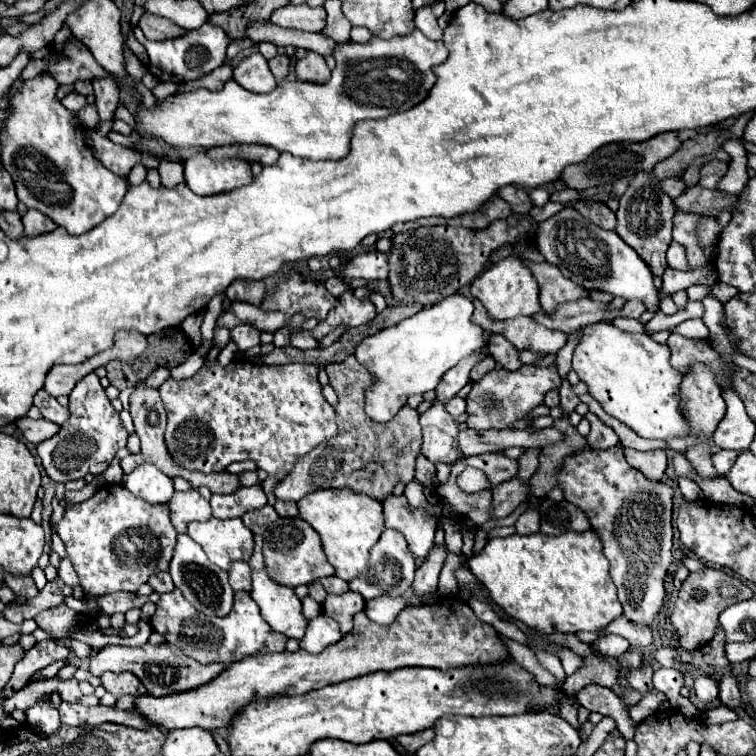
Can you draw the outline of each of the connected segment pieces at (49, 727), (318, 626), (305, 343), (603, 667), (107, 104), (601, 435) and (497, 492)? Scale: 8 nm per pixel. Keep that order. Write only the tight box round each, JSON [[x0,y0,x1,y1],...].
[[26,700,60,736],[300,614,342,654],[290,332,318,350],[564,646,618,694],[92,76,120,122],[586,412,618,450],[490,478,530,518]]

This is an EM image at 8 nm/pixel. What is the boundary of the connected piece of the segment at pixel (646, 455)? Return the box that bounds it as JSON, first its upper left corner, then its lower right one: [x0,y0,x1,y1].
[624,448,666,480]

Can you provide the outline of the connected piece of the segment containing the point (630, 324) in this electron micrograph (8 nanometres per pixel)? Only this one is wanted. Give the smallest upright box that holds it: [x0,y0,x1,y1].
[612,318,646,332]

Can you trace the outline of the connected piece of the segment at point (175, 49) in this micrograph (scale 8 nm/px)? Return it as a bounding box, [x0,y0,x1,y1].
[134,22,230,80]

